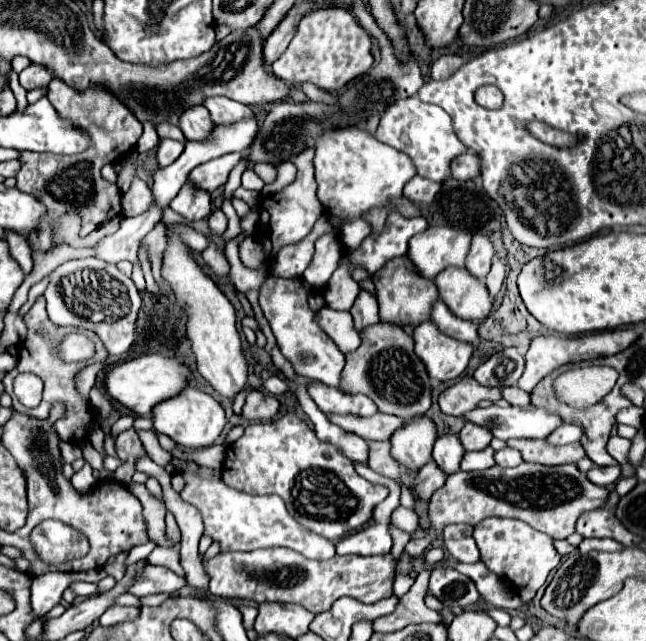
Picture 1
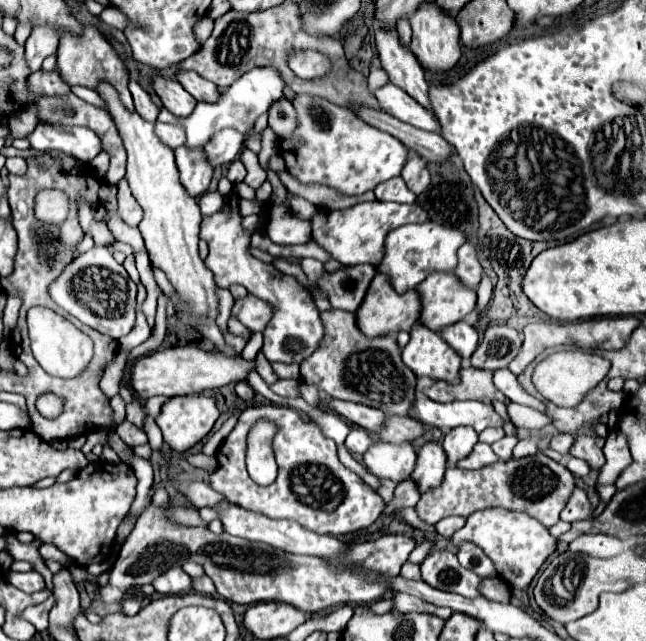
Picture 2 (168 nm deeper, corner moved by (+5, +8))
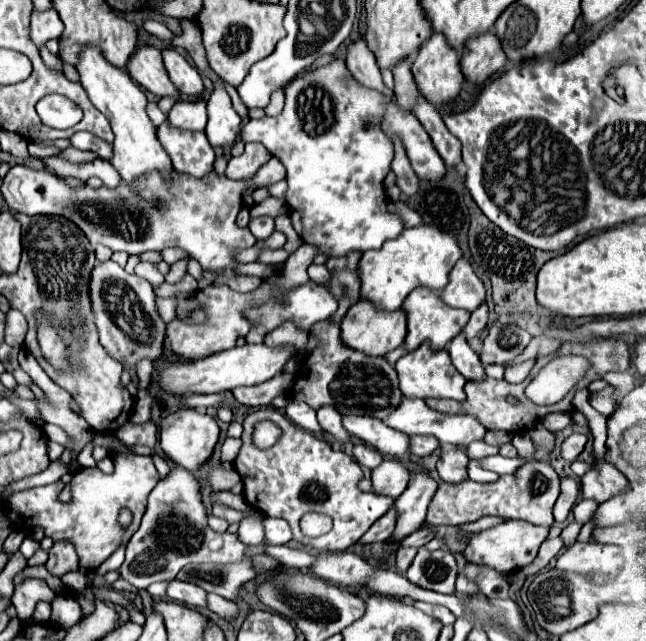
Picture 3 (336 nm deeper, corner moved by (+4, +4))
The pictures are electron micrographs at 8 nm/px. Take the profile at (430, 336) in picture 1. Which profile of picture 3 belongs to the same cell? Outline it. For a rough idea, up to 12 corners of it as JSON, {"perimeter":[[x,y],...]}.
{"perimeter":[[446,350],[396,362],[406,398],[464,402],[464,378]]}

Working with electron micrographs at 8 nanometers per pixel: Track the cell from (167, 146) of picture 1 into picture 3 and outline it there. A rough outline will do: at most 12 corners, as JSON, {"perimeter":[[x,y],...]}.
{"perimeter":[[178,100],[168,120],[184,130],[204,130],[206,100]]}

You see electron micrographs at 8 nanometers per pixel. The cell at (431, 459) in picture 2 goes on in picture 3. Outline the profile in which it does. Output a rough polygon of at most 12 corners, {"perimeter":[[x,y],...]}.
{"perimeter":[[420,472],[396,498],[400,542],[426,522],[438,482]]}

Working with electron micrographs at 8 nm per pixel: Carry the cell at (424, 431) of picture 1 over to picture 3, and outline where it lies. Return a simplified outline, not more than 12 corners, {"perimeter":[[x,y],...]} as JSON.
{"perimeter":[[400,460],[372,470],[372,492],[398,498],[408,486]]}

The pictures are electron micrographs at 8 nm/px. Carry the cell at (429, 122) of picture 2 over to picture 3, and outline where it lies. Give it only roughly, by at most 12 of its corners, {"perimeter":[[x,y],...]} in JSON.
{"perimeter":[[356,40],[348,46],[346,66],[360,84],[380,90],[382,84],[376,58]]}

